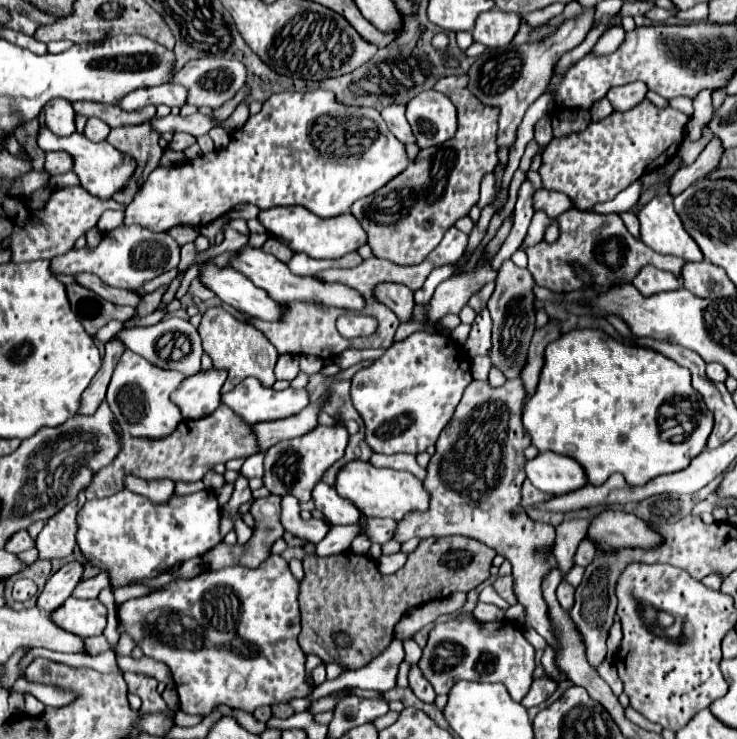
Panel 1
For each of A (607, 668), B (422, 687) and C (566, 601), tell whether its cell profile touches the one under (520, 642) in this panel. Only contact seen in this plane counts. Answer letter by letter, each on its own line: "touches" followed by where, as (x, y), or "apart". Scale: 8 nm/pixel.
A: apart
B: touches (426, 678)
C: apart

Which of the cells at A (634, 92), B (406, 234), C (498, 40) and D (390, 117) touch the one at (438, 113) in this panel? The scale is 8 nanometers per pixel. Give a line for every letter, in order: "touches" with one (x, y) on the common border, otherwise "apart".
A: apart
B: touches (456, 119)
C: apart
D: touches (410, 125)

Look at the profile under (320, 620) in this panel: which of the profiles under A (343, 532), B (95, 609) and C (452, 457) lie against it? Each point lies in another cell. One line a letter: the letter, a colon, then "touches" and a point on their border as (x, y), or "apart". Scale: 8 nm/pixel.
A: touches (327, 555)
B: apart
C: touches (465, 536)

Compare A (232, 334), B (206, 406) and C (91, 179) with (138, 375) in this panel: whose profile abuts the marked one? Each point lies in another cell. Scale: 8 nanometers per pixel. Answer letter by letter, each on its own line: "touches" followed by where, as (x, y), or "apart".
A: apart
B: touches (174, 402)
C: apart

